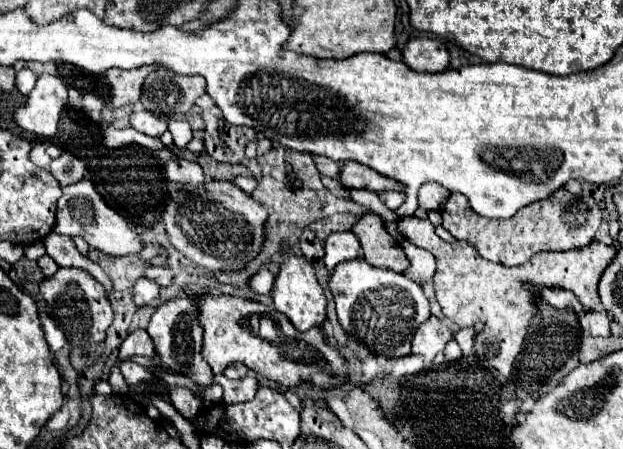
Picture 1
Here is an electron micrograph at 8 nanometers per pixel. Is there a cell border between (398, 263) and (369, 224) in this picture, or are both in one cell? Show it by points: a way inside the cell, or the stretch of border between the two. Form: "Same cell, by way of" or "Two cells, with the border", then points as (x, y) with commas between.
Same cell, by way of (378, 246)

